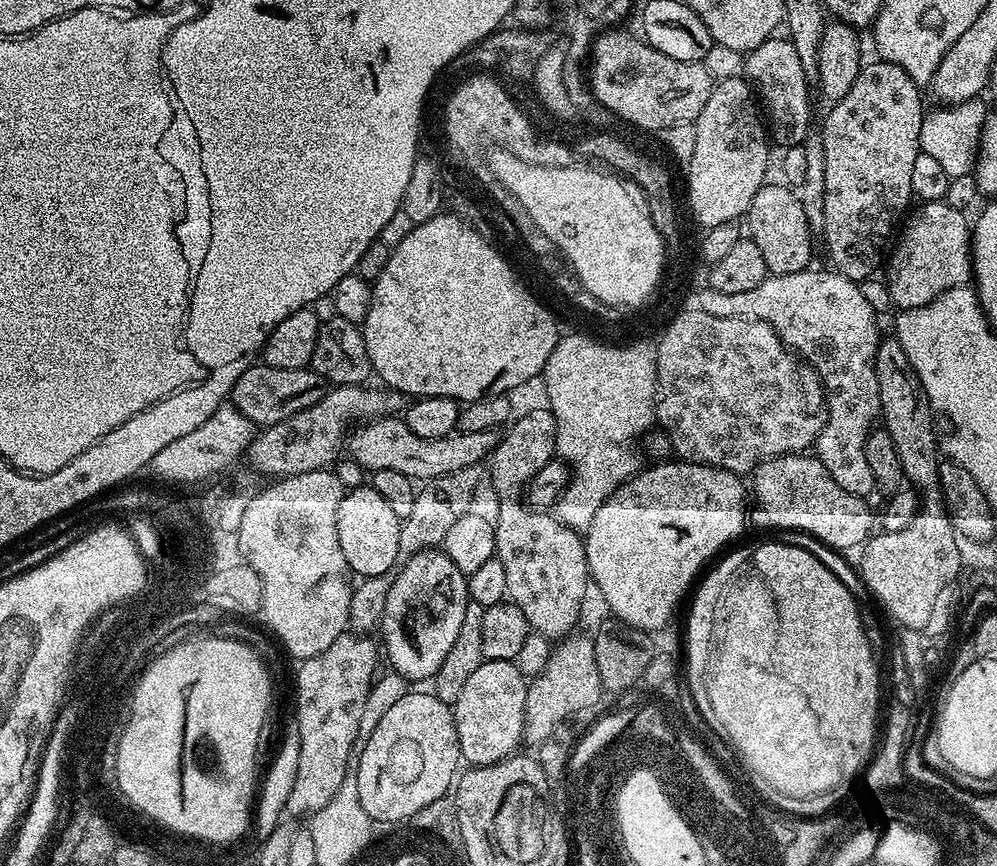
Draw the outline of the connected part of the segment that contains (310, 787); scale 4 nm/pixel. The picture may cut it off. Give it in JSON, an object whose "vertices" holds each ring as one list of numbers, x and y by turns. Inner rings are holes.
{"vertices":[[297,720,301,750,299,750,298,774,295,775,294,790,286,799,284,811,288,816,304,816,322,810,338,786,342,786,350,772,348,755,357,747,361,739,362,720],[357,740,357,744,356,744]]}

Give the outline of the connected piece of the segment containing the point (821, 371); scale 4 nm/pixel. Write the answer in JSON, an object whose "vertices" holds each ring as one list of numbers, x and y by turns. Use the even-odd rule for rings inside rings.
{"vertices":[[805,270,781,276,768,274,760,285,741,293,723,293,721,290,704,286,696,296,695,307,706,314,715,314,717,318,742,318,766,322,789,349,797,348,816,367,816,372,824,383,824,392,828,395,828,417,826,415,823,417,820,433,816,435,815,455,822,462,822,466,830,470,830,478,834,478,834,482,838,482,842,490,855,496,868,498,874,492,874,474,870,474,870,465,866,462,864,447,869,432,873,431,880,416,876,351,882,333,876,325,876,312,872,309,875,308,873,301,864,297,857,281,841,276,835,270,812,271]]}

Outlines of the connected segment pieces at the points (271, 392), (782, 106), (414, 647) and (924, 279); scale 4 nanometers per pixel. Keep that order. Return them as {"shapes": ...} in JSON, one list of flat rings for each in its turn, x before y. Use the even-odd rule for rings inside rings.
{"shapes":[[[257,362,240,375,238,382,234,382,230,403,233,408,239,408,253,426,267,426,298,414,298,410,314,406,314,402,324,397,325,391,326,382,311,367,278,370,269,364]],[[773,38,762,42,762,46,744,56,743,75,752,85,766,113,771,139,775,143,777,140,781,149,800,146,810,129,808,115,811,114,812,108,808,105,810,89,804,81,802,66,792,42,788,38]],[[439,547,427,548,406,561,392,577,386,610,380,618,379,631,384,632,382,652,392,663,391,671,409,682,431,681,438,666,442,666,442,658,450,654,454,638,458,638,469,599,464,572]],[[929,200,919,205,916,213,913,211,907,217,908,225,901,234,901,244,896,249,891,249,886,275,886,287,891,303,896,303,897,309,921,308,929,304,938,294,957,286,964,286,973,279,972,271,972,228,961,209,950,206,944,200]]]}

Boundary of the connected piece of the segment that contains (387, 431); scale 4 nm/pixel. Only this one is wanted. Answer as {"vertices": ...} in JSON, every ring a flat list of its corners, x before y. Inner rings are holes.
{"vertices":[[389,414,353,427,346,440,346,452,369,473,398,470,398,474,406,474,413,482,427,482,458,470,477,467,481,463,479,460,487,461,491,457,497,443,497,433,490,428,457,430,446,438,418,438,399,415]]}

